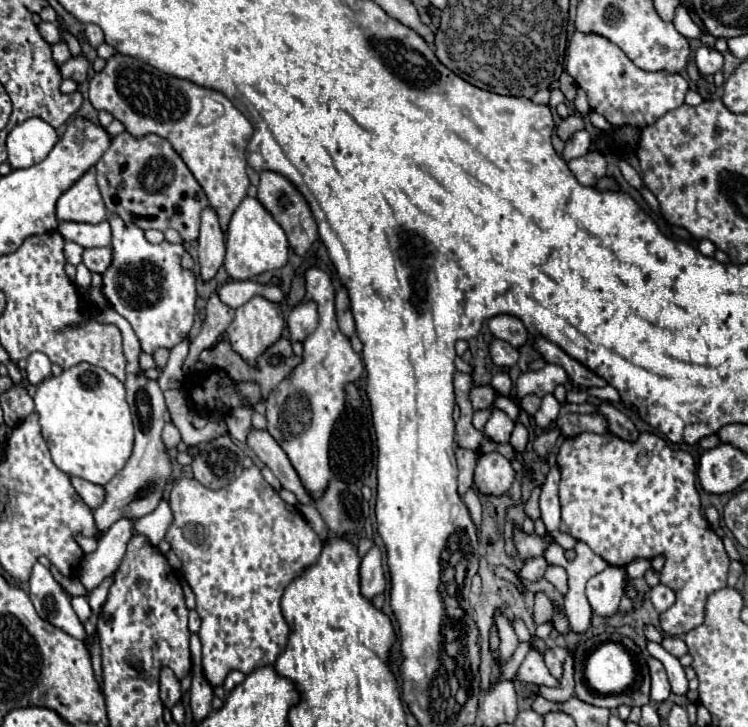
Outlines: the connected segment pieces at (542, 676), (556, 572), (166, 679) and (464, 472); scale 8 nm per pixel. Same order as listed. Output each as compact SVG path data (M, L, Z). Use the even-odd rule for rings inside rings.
M531 648L531 652L525 656L523 664L517 670L517 680L521 682L531 682L537 686L557 686L559 682L549 674L545 662L543 662L543 654L537 648Z
M547 566L545 570L545 578L559 590L559 592L567 592L567 574L561 566Z
M161 670L161 700L165 708L173 708L181 700L181 684L173 670Z
M455 448L457 468L459 468L459 496L463 496L473 486L473 470L477 464L477 456L471 450Z

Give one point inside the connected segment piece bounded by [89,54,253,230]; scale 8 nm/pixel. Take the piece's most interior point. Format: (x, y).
(145, 100)

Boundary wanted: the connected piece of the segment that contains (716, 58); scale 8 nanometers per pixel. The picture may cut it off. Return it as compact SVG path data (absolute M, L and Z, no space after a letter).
M701 46L697 52L695 52L695 62L697 62L697 68L701 74L715 74L721 70L723 66L723 56L715 50L715 48L707 48L707 46Z

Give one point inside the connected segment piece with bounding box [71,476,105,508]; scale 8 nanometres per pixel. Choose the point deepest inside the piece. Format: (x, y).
(91, 494)

